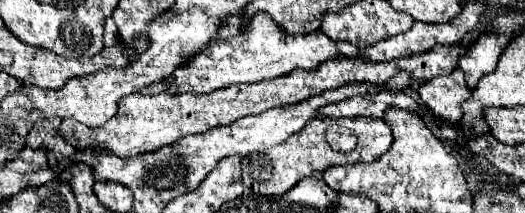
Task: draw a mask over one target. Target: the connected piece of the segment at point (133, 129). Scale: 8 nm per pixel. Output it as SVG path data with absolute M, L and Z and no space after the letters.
M435 46L433 50L427 50L419 56L411 58L399 58L397 62L361 62L359 58L337 58L323 62L319 70L293 70L287 76L269 80L269 82L255 82L253 86L229 86L221 90L213 90L209 94L171 94L163 92L157 96L143 96L143 94L129 94L119 102L119 112L113 116L105 126L101 128L89 128L85 124L79 124L73 118L65 118L63 138L75 146L75 148L87 148L87 146L101 146L103 150L109 150L121 158L137 156L145 152L153 152L161 146L169 146L177 142L183 136L189 134L203 134L215 126L229 126L235 120L251 114L261 114L269 108L297 104L301 100L307 100L315 94L321 94L325 90L335 90L351 82L367 82L375 86L383 86L391 76L405 70L411 80L431 80L435 76L451 74L459 64L459 56L465 54L467 48L455 46Z

